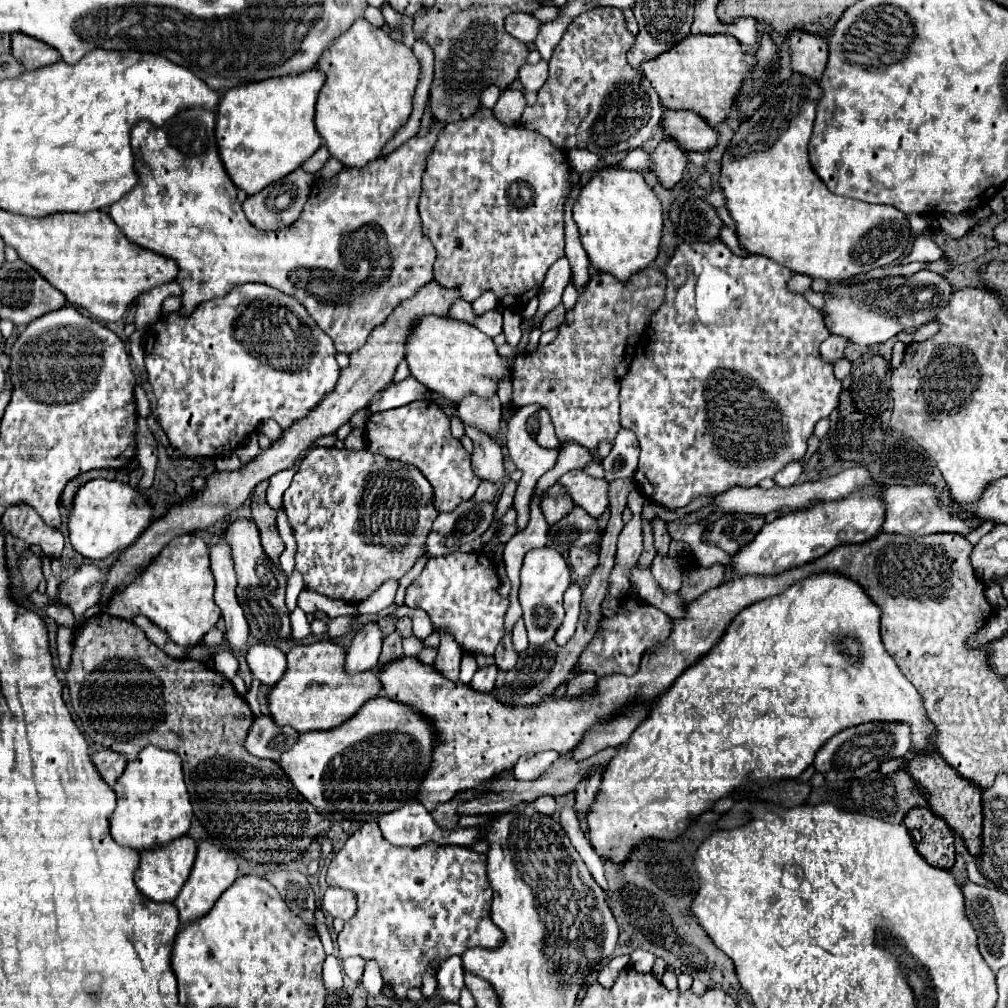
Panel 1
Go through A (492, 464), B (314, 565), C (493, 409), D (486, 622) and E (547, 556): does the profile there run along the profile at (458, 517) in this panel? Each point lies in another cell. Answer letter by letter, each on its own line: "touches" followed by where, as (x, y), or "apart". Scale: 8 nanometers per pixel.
A: apart
B: touches (429, 532)
C: apart
D: touches (446, 554)
E: apart

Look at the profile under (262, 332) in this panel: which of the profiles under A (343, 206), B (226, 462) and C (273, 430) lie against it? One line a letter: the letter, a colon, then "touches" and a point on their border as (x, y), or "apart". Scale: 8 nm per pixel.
A: touches (277, 290)
B: touches (223, 455)
C: touches (273, 420)

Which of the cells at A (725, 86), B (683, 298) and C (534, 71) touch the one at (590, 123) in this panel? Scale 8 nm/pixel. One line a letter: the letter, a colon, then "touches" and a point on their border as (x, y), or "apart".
A: touches (652, 87)
B: apart
C: touches (546, 78)

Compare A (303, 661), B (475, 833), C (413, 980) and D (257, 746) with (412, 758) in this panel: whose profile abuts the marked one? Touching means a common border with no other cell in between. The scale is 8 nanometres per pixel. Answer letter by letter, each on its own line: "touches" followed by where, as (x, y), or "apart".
A: touches (345, 721)
B: touches (396, 808)
C: touches (369, 820)
D: touches (290, 748)

